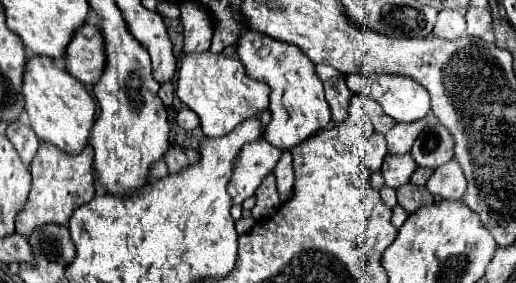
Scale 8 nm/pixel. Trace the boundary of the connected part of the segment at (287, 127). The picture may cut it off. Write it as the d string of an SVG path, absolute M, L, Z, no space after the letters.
M247 30L237 40L237 56L251 78L263 80L271 88L271 122L263 132L263 138L269 144L281 150L291 150L329 124L331 110L323 94L323 82L315 74L313 62L303 52L297 52L293 46L283 46L283 42L275 42L255 30Z

